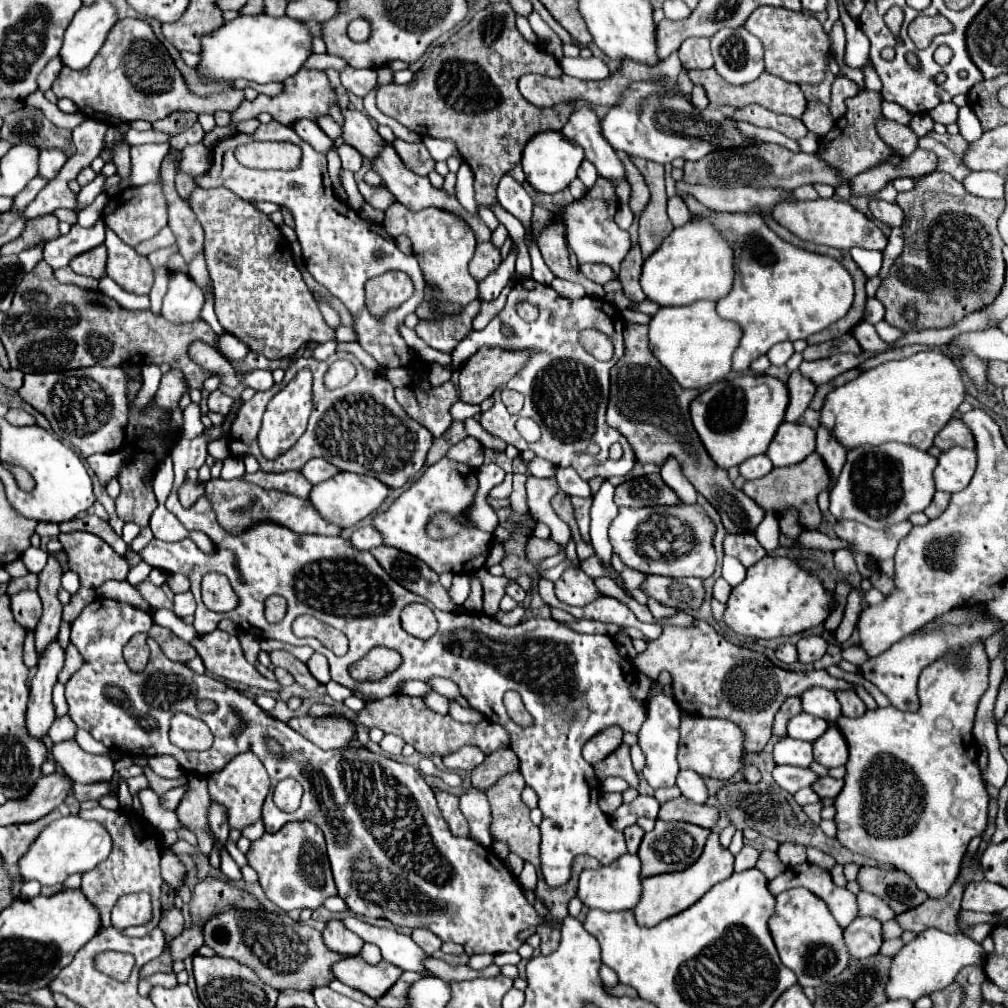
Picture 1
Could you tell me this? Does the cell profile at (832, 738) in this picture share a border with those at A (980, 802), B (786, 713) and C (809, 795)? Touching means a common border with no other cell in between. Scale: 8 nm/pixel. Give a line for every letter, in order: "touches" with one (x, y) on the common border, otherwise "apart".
A: touches (845, 741)
B: apart
C: apart

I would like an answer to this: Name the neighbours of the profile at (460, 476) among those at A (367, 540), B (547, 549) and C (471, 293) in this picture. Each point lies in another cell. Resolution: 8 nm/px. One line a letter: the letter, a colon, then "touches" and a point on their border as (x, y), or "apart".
A: touches (380, 532)
B: apart
C: apart

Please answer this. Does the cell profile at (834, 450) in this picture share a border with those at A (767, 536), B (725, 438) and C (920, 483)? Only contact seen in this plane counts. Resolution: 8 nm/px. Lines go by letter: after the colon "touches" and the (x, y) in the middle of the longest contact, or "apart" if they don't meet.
A: apart
B: apart
C: touches (842, 467)

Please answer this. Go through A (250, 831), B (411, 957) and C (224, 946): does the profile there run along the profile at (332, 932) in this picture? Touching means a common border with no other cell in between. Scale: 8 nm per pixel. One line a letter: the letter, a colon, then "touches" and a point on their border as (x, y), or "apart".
A: apart
B: touches (352, 931)
C: touches (328, 947)

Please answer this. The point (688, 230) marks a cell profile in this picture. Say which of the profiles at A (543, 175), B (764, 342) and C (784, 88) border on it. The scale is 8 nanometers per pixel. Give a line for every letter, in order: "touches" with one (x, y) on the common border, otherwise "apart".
A: apart
B: touches (725, 237)
C: apart

